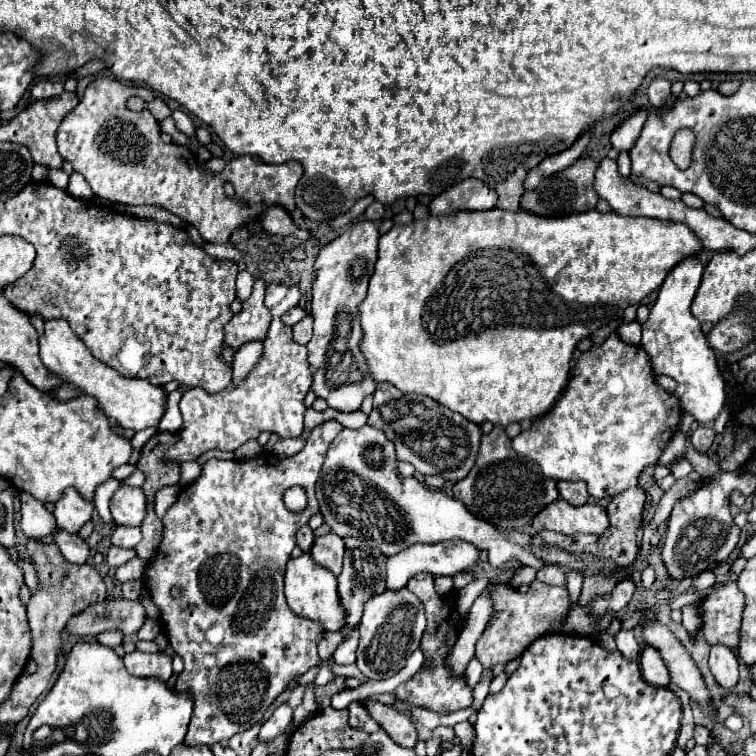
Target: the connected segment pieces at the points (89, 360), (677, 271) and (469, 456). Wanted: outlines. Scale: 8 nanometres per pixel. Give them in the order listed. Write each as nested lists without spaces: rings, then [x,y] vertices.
[[[66,320],[46,322],[44,336],[40,338],[40,360],[48,372],[62,380],[64,386],[76,386],[82,396],[94,396],[98,402],[98,412],[102,412],[106,418],[116,420],[122,428],[138,432],[150,426],[158,426],[164,414],[166,392],[162,388],[152,386],[140,378],[120,376],[114,368],[108,368],[104,362],[96,360],[84,342],[74,336]]]
[[[698,256],[684,258],[668,272],[650,316],[642,324],[642,348],[648,352],[656,375],[667,375],[676,380],[674,394],[680,398],[684,412],[692,414],[698,424],[712,424],[724,408],[727,393],[715,352],[702,334],[700,322],[690,314],[692,296],[698,290],[702,272],[704,264]]]
[[[388,382],[378,384],[368,424],[372,424],[372,428],[380,428],[396,446],[396,458],[400,462],[412,464],[422,476],[434,474],[442,476],[444,480],[458,482],[464,480],[464,476],[468,476],[468,472],[476,464],[482,438],[480,426],[460,414],[452,414],[446,406],[422,394],[404,394]]]

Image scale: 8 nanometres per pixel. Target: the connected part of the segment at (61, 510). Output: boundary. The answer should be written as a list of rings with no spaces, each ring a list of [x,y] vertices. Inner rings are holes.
[[[68,488],[64,496],[56,502],[54,516],[58,522],[58,528],[76,534],[92,516],[94,504],[86,502],[74,488]]]

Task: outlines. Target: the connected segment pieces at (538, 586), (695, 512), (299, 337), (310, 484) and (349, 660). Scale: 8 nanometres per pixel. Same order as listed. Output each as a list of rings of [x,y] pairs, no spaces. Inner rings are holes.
[[[534,580],[528,586],[526,594],[520,594],[518,590],[508,586],[488,586],[486,592],[490,592],[496,616],[488,622],[484,634],[476,642],[474,656],[480,660],[484,670],[494,668],[496,664],[508,664],[510,660],[516,660],[528,648],[528,644],[536,642],[540,636],[560,634],[572,608],[570,592],[566,586],[550,586],[540,580]]]
[[[720,472],[710,476],[704,480],[702,488],[676,502],[662,546],[662,558],[670,578],[682,580],[696,576],[710,568],[714,562],[726,560],[736,550],[740,528],[730,520],[728,492],[714,492],[714,488],[730,488],[730,476],[746,476],[746,472]]]
[[[304,316],[298,324],[294,324],[294,340],[298,344],[308,344],[310,338],[312,338],[312,318]]]
[[[328,420],[320,426],[316,426],[312,432],[310,432],[310,438],[306,440],[306,446],[300,454],[292,456],[292,458],[278,458],[276,454],[272,452],[262,452],[258,454],[256,458],[252,460],[218,460],[218,458],[212,458],[208,462],[204,462],[202,466],[202,474],[196,482],[192,482],[190,486],[186,486],[178,500],[168,508],[166,516],[162,518],[162,524],[164,524],[164,538],[162,538],[162,544],[158,548],[158,554],[154,556],[154,560],[148,562],[146,566],[146,572],[144,572],[144,582],[146,582],[146,588],[150,592],[150,598],[152,602],[160,608],[160,620],[162,620],[162,628],[168,636],[168,644],[174,648],[174,652],[178,656],[182,656],[184,660],[184,672],[178,676],[176,680],[176,686],[174,690],[178,694],[190,694],[192,700],[194,700],[194,712],[192,712],[192,720],[190,720],[190,728],[188,728],[188,734],[184,738],[184,744],[186,746],[212,746],[212,744],[220,744],[224,740],[230,740],[234,734],[238,732],[244,732],[248,728],[252,728],[256,722],[262,720],[264,712],[268,710],[268,706],[286,690],[288,682],[302,676],[304,672],[308,672],[312,666],[318,666],[320,664],[320,658],[318,658],[318,644],[316,640],[320,636],[324,636],[324,628],[320,628],[320,624],[316,624],[316,620],[306,620],[302,616],[296,616],[288,604],[286,604],[286,598],[284,598],[284,566],[286,566],[286,558],[290,558],[290,552],[292,548],[296,546],[296,532],[308,524],[310,516],[314,516],[318,512],[318,500],[316,500],[316,480],[320,476],[320,468],[324,466],[324,456],[328,452],[328,446],[330,442],[338,436],[338,432],[342,430],[342,426],[336,422],[336,420]],[[292,486],[302,486],[308,494],[308,506],[304,512],[288,512],[284,508],[284,502],[282,502],[282,494],[292,488]],[[172,586],[180,586],[184,590],[184,596],[180,600],[174,600],[170,596],[170,588]]]
[[[354,630],[354,634],[348,638],[346,646],[338,646],[338,650],[334,652],[332,660],[336,664],[354,664],[354,660],[356,660],[356,648],[358,648],[358,630]]]

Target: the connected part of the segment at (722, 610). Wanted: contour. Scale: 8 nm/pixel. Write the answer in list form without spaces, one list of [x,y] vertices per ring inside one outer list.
[[[728,564],[714,570],[716,582],[726,582],[704,602],[704,634],[708,644],[724,644],[730,648],[738,646],[738,624],[744,606],[744,594],[736,588],[734,580],[726,578]]]

